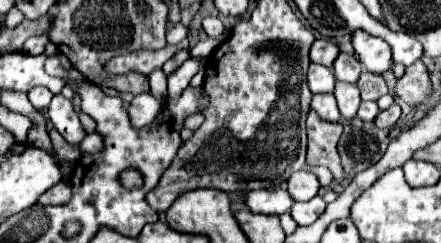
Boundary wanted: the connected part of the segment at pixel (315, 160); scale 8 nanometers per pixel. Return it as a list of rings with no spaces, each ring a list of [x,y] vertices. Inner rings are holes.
[[[311,110],[307,116],[307,136],[309,136],[307,164],[327,166],[335,178],[343,178],[341,160],[337,154],[337,142],[341,132],[343,132],[341,124],[325,122],[317,116],[315,110]]]

